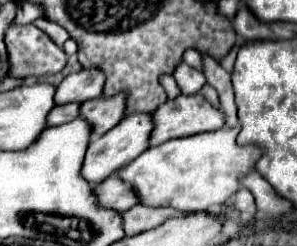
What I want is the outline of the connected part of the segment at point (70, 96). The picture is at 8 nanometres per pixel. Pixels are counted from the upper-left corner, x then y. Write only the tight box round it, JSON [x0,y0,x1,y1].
[56,70,104,104]

